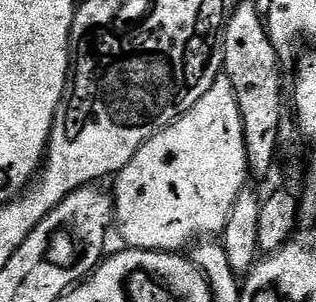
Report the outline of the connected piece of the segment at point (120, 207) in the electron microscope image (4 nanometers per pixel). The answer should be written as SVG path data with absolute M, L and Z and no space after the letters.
M226 77L214 78L211 89L207 89L207 93L203 93L203 97L199 97L199 101L195 101L195 105L183 117L179 117L171 125L167 125L159 133L155 133L151 138L142 145L139 153L135 153L135 157L131 157L131 161L121 172L115 177L117 183L111 190L112 198L115 200L115 223L119 228L121 226L121 235L126 239L130 248L138 247L144 251L172 251L181 253L186 250L194 241L200 240L202 237L217 237L225 230L227 225L227 217L231 217L231 209L235 205L235 201L239 197L239 193L246 187L247 179L245 173L250 172L249 158L245 152L245 134L243 133L243 117L239 113L239 101L236 99L235 89L232 83Z

